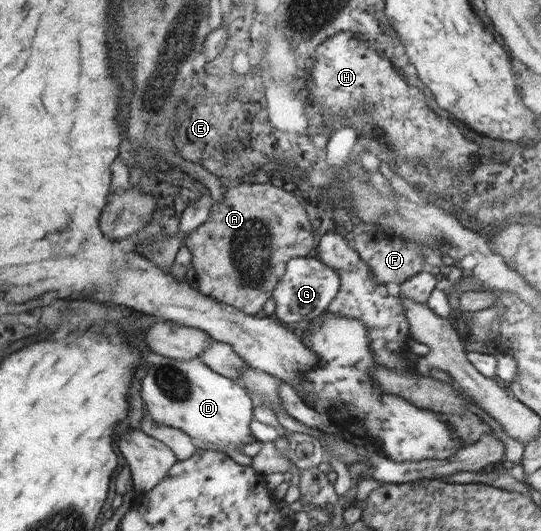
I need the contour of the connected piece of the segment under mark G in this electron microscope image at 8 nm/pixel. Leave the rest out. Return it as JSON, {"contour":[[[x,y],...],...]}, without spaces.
{"contour":[[[295,257],[286,264],[285,274],[278,280],[272,298],[275,302],[277,321],[288,324],[307,324],[320,316],[335,298],[340,287],[339,275],[320,260]]]}

